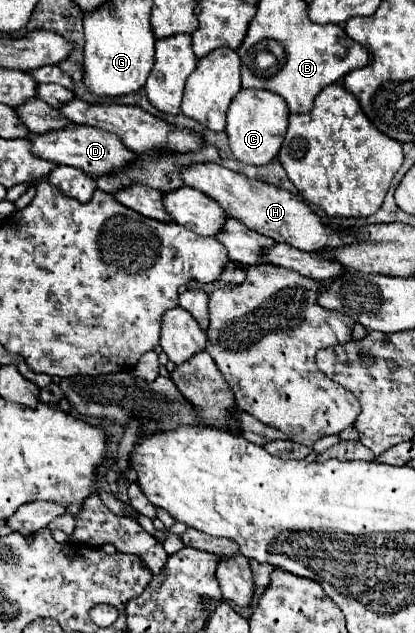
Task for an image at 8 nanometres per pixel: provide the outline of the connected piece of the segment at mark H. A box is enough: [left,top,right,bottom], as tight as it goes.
[180,163,346,251]

